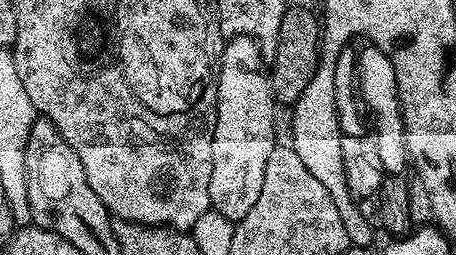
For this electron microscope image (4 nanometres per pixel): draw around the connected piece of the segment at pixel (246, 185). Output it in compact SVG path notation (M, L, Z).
M229 36L228 42L223 42L222 52L218 57L218 72L216 74L216 126L214 127L214 143L212 144L212 170L210 171L210 199L212 200L212 209L217 213L226 215L233 223L241 221L258 203L258 195L262 195L262 179L266 179L266 162L270 159L270 151L274 151L278 144L276 138L276 109L278 102L272 95L272 83L270 80L269 70L266 68L266 62L260 55L260 48L256 46L256 41L249 37Z

